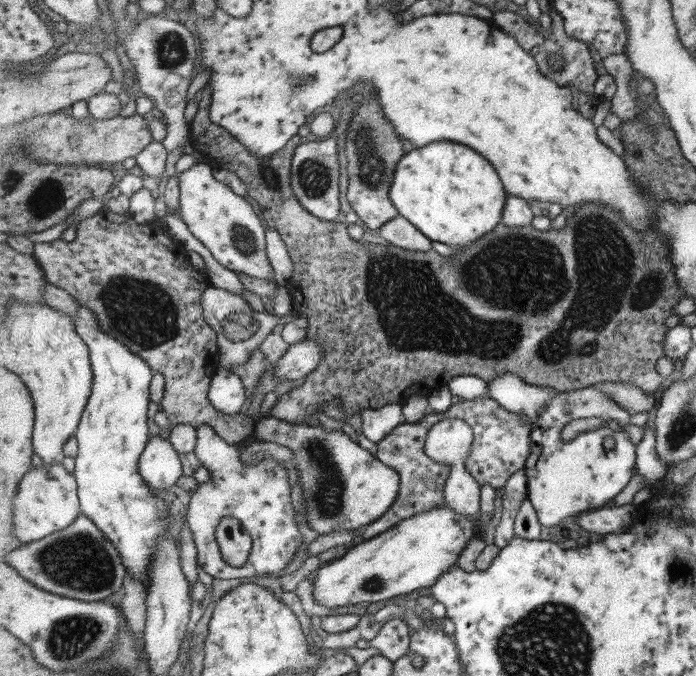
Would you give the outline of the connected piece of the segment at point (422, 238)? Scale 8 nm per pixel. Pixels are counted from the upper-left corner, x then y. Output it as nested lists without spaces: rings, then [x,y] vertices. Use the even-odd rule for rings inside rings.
[[[403,215],[390,220],[379,229],[380,236],[389,244],[416,252],[433,250],[431,241],[419,228],[413,226]]]

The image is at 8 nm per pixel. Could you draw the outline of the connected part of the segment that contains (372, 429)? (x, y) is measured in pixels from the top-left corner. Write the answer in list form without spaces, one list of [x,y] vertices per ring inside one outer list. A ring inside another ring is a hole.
[[[388,403],[381,408],[366,408],[361,411],[362,432],[366,438],[376,444],[385,440],[400,424],[409,422],[402,403]]]

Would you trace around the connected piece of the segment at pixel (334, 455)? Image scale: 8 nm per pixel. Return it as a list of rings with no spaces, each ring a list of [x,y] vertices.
[[[273,416],[257,421],[255,436],[262,441],[268,441],[293,451],[294,468],[298,471],[298,480],[302,486],[304,497],[304,519],[308,526],[320,535],[329,534],[336,530],[355,530],[377,522],[391,508],[400,494],[400,476],[395,468],[391,468],[376,455],[365,450],[361,444],[353,442],[343,430],[325,430],[317,423],[293,424]]]

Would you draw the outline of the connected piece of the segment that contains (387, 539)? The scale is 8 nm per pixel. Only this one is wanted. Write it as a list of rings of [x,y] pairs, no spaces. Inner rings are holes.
[[[446,504],[403,520],[383,535],[364,540],[338,559],[323,564],[312,577],[314,597],[319,604],[330,608],[352,606],[362,609],[371,602],[431,588],[444,572],[457,565],[459,554],[471,538],[480,548],[479,538],[484,533],[481,533],[479,518],[481,511],[475,516],[465,516]]]

